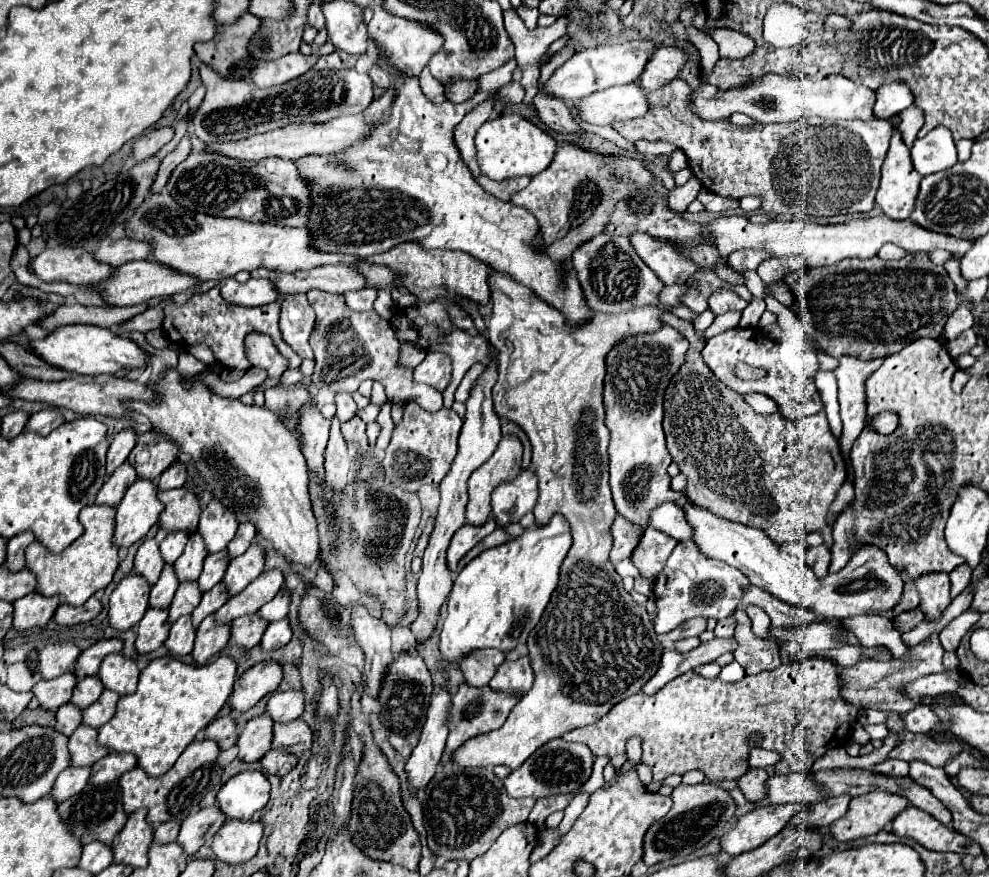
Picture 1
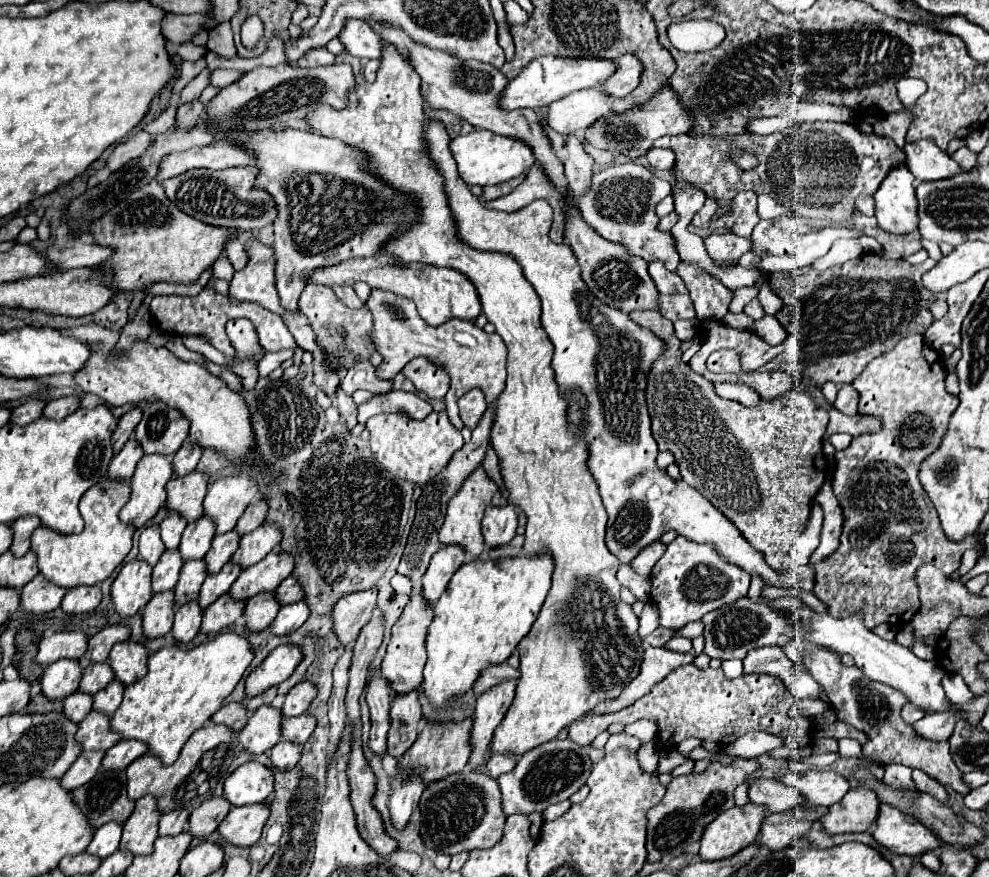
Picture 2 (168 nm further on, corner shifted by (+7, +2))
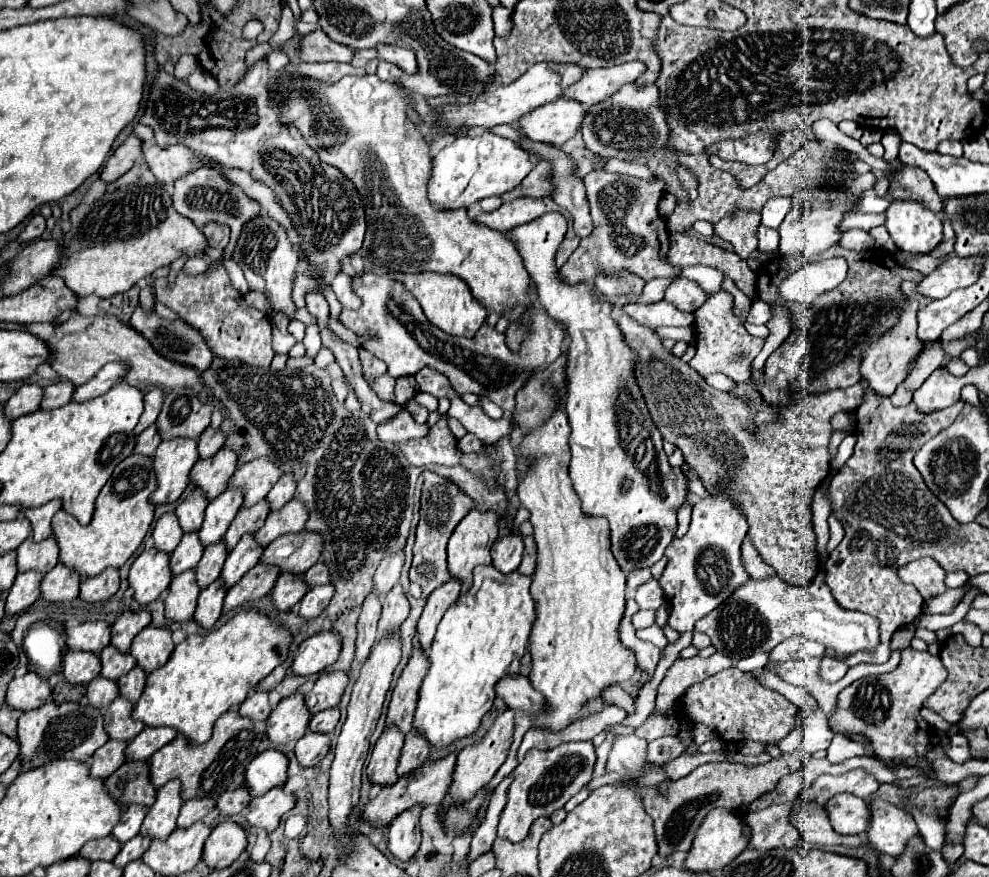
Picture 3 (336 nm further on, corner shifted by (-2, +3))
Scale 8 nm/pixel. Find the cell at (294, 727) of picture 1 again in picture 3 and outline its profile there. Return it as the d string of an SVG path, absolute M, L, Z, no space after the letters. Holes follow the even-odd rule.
M333 707L333 709L325 709L321 713L315 713L311 723L309 723L309 731L313 733L333 733L335 731L335 725L339 721L339 709Z

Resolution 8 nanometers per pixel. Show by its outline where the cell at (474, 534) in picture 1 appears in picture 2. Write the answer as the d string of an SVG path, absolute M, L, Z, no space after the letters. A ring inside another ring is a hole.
M458 544L440 546L440 550L430 560L430 566L422 578L424 596L430 604L436 604L436 600L446 590L452 574L466 562L466 550Z

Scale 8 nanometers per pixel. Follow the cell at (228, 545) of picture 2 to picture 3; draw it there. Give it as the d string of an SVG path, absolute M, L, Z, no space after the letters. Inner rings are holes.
M267 499L251 505L251 507L241 507L239 513L237 513L237 517L233 519L229 531L225 533L227 549L231 551L245 533L255 533L257 529L261 529L263 523L265 523L265 519L267 519L267 515L269 515L269 503L267 503Z

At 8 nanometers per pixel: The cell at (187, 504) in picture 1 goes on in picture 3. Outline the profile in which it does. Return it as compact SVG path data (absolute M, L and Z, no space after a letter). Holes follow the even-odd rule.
M223 447L209 459L199 459L191 471L191 483L201 487L209 501L227 489L231 475L237 471L239 457L229 447Z

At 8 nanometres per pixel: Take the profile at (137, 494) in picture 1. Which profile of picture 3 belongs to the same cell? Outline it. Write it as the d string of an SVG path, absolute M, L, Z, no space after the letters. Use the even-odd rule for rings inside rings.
M173 437L161 441L155 453L155 473L159 475L159 487L151 495L155 505L173 503L189 485L189 473L199 461L197 439Z

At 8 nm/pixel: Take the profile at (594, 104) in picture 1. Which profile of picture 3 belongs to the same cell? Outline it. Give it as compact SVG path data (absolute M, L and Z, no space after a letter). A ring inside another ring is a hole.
M551 101L519 119L519 131L537 143L563 145L575 135L583 121L583 105L575 101Z

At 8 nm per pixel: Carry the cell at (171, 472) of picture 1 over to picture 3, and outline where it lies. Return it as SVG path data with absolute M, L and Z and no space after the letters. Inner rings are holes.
M207 427L199 437L199 453L203 459L215 455L225 445L225 433L215 427Z

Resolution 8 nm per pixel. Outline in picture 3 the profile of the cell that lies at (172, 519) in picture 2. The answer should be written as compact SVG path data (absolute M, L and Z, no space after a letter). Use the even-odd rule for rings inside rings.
M193 489L189 493L189 497L179 503L179 507L177 507L175 513L177 513L179 523L181 523L181 529L185 533L199 531L201 521L205 517L205 507L207 505L209 505L209 499L207 499L207 495L201 489Z

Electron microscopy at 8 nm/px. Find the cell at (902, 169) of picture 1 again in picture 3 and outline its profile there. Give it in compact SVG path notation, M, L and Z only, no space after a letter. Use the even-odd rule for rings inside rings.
M893 201L885 227L893 243L913 255L931 253L943 241L941 219L915 201Z

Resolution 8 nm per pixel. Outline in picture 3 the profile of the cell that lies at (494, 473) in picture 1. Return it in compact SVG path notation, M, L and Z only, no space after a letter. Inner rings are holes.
M469 511L469 515L455 527L449 543L447 543L447 569L449 569L449 575L455 577L463 591L467 591L471 587L471 573L477 565L489 565L491 563L491 557L489 557L489 551L491 551L491 545L495 543L497 539L497 521L499 521L499 515L491 513L491 511L485 511L485 513L479 513L479 511Z

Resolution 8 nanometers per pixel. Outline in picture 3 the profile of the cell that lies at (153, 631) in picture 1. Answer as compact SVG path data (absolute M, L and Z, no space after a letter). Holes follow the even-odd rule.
M195 569L175 575L169 585L169 595L165 599L165 615L173 621L187 621L193 617L199 597L199 585L195 579Z

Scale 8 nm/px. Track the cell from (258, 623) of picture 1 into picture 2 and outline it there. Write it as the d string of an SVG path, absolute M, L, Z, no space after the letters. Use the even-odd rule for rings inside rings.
M274 592L268 594L256 594L246 602L244 616L246 616L246 630L248 632L262 632L270 626L274 620L274 614L278 614L278 602L274 600Z

